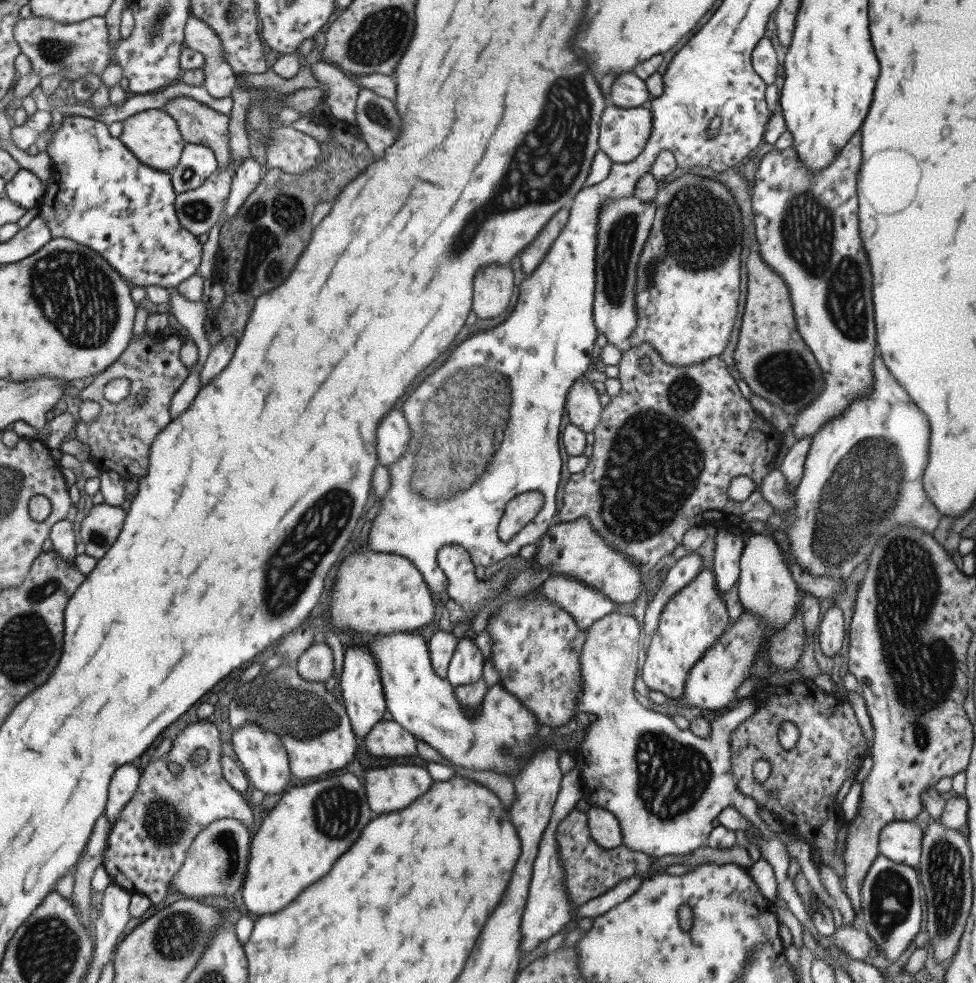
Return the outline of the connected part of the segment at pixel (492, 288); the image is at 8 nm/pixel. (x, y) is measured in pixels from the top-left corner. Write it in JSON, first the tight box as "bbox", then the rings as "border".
{"bbox":[470,263,513,319],"border":[[[489,263],[479,267],[475,271],[472,288],[472,306],[470,310],[475,313],[475,318],[489,319],[501,314],[501,312],[507,309],[509,300],[511,300],[511,294],[513,294],[513,272],[509,268],[509,264]]]}

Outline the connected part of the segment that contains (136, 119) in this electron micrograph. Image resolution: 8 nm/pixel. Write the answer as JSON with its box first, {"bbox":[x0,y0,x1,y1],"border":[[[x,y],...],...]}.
{"bbox":[118,109,184,171],"border":[[[162,109],[142,110],[125,118],[118,139],[141,164],[157,171],[173,169],[184,147],[176,122]]]}

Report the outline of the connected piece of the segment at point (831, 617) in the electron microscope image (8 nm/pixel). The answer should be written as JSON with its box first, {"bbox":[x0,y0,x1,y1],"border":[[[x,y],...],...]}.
{"bbox":[817,605,845,657],"border":[[[831,605],[821,616],[821,622],[817,625],[817,640],[825,657],[834,657],[841,647],[845,636],[843,628],[843,614],[836,605]]]}

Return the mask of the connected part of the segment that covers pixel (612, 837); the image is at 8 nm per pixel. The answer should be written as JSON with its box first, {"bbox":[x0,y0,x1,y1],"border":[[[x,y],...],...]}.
{"bbox":[585,806,621,849],"border":[[[591,806],[585,816],[589,835],[593,837],[593,841],[599,847],[610,849],[621,845],[621,829],[619,829],[619,823],[613,814],[603,808]]]}

